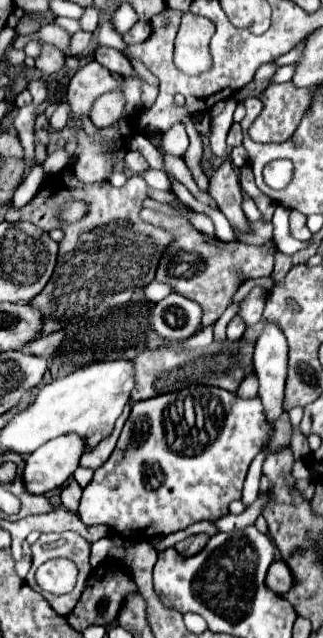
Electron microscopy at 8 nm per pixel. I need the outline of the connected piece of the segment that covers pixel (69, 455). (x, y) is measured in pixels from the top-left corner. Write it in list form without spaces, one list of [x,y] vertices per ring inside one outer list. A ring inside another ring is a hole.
[[[58,436],[26,458],[22,484],[28,494],[46,494],[70,480],[82,456],[78,436]]]

